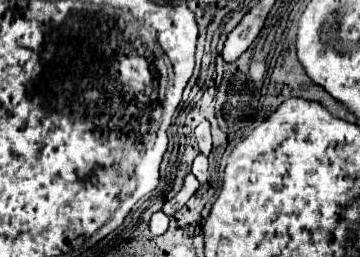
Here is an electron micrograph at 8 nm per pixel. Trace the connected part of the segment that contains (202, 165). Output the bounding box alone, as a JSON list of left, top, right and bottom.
[192,153,208,183]

